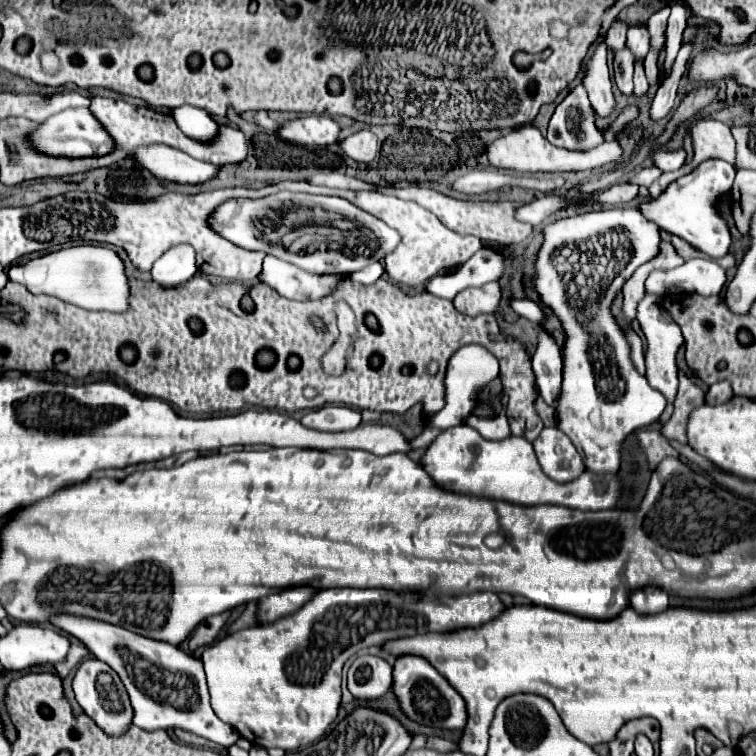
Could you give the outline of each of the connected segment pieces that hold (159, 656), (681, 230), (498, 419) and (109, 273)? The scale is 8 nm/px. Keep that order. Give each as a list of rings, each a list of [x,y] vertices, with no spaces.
[[[53,614],[49,616],[49,622],[55,628],[81,640],[91,654],[95,654],[101,662],[109,664],[119,674],[131,698],[135,726],[143,730],[185,728],[199,736],[207,736],[209,740],[225,748],[237,742],[239,734],[229,724],[221,722],[211,710],[201,660],[181,652],[173,644],[143,638],[139,634],[133,634],[121,626],[103,620],[77,614]]]
[[[707,160],[701,164],[701,168],[695,168],[689,176],[683,176],[681,180],[673,182],[659,198],[643,202],[639,208],[653,220],[659,228],[663,228],[669,234],[675,234],[683,240],[687,240],[693,248],[705,252],[709,258],[721,258],[729,252],[731,246],[731,234],[727,220],[721,216],[717,204],[723,196],[731,192],[733,180],[735,180],[737,168],[723,160]]]
[[[503,396],[500,400],[501,412],[495,418],[479,418],[479,416],[469,416],[467,424],[471,428],[475,428],[483,438],[487,440],[501,440],[507,438],[511,434],[509,424],[507,424],[506,406],[508,402],[507,396]]]
[[[71,246],[39,258],[29,260],[27,264],[15,264],[9,268],[9,278],[23,284],[31,294],[49,294],[57,296],[69,304],[81,306],[85,310],[109,310],[125,312],[129,308],[129,286],[125,276],[123,260],[115,250],[107,246]]]

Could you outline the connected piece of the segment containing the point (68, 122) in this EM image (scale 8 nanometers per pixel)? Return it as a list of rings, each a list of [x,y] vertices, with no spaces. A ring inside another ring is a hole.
[[[67,108],[59,114],[53,114],[37,128],[27,134],[29,146],[45,156],[53,158],[91,158],[91,156],[107,156],[115,150],[115,140],[101,126],[101,122],[91,114],[89,108]]]

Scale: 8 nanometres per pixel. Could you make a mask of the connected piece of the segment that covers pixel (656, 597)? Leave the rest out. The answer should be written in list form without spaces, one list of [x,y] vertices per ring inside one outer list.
[[[643,588],[633,592],[631,596],[631,608],[643,616],[659,614],[667,610],[667,606],[669,606],[669,596],[659,588]]]

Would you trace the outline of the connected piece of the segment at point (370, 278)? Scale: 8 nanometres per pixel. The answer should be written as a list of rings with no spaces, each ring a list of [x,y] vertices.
[[[373,262],[373,264],[365,266],[365,268],[359,270],[359,272],[353,272],[353,274],[351,274],[351,280],[361,282],[361,284],[373,284],[373,282],[377,282],[377,280],[383,276],[383,272],[385,272],[383,264]]]

